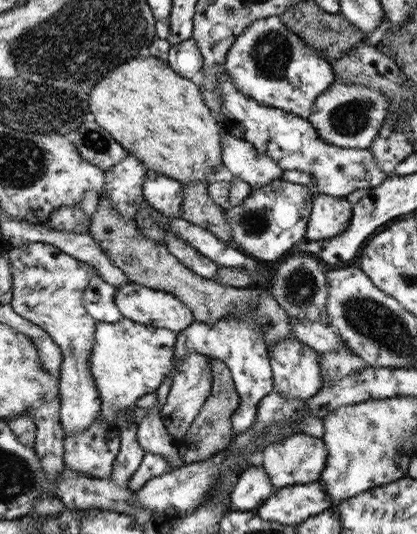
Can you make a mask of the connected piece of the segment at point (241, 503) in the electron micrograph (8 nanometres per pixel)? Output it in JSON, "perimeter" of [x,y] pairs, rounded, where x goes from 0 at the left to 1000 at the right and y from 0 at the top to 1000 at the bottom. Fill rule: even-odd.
{"perimeter":[[[633,871],[600,873],[564,899],[549,940],[561,957],[612,957],[655,921],[655,904]]]}

